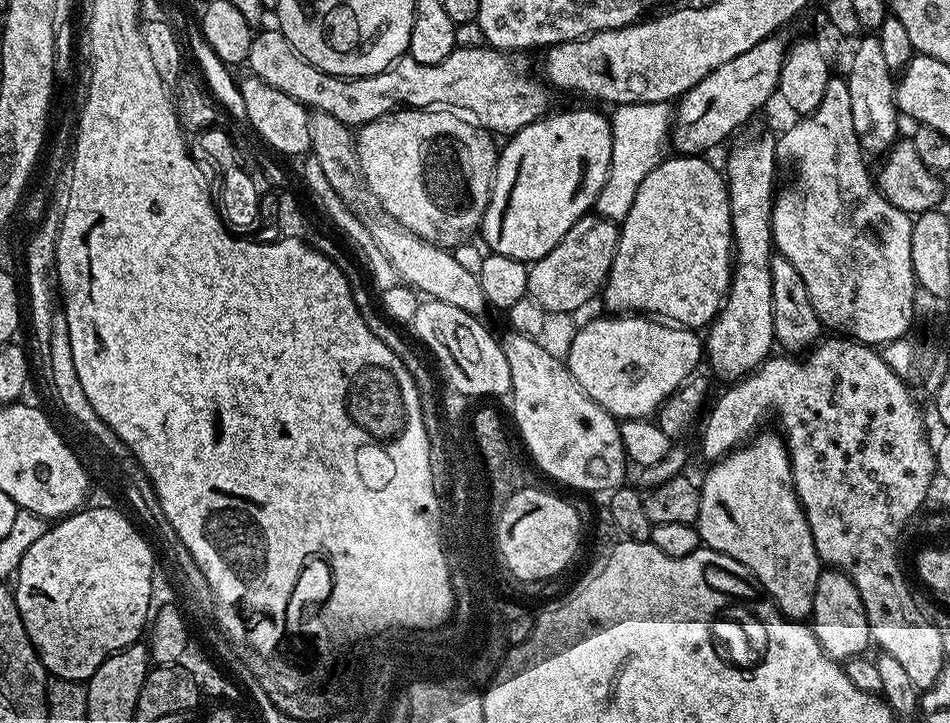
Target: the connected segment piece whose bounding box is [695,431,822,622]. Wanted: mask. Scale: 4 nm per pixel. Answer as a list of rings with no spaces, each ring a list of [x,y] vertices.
[[[775,431],[764,432],[752,437],[743,446],[731,451],[711,465],[712,468],[699,481],[700,509],[696,519],[696,529],[700,531],[703,547],[713,548],[726,554],[756,575],[756,580],[764,591],[772,597],[776,607],[790,620],[807,621],[814,606],[814,590],[822,571],[822,561],[814,546],[806,514],[796,497],[796,487],[792,481],[792,460],[788,456],[788,445],[783,435]]]

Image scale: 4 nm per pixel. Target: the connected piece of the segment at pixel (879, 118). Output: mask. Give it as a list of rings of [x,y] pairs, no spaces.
[[[864,34],[856,42],[856,49],[848,60],[848,72],[846,71],[850,86],[850,107],[854,117],[854,134],[858,134],[858,142],[865,153],[884,154],[896,143],[896,131],[900,128],[900,120],[902,121],[894,95],[894,70],[886,66],[879,35]]]

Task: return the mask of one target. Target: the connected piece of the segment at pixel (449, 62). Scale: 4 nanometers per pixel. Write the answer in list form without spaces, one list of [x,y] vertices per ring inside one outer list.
[[[272,30],[257,31],[253,35],[246,68],[251,75],[274,86],[274,90],[282,90],[282,94],[290,94],[290,98],[309,109],[330,114],[338,118],[338,122],[349,126],[369,124],[397,106],[429,110],[437,106],[451,106],[465,113],[473,112],[468,114],[475,117],[481,128],[493,134],[511,134],[530,126],[550,112],[549,85],[543,79],[535,80],[520,56],[523,55],[509,54],[491,46],[457,47],[437,64],[414,62],[412,56],[405,54],[384,72],[345,78],[318,70],[318,66],[306,62],[306,58],[292,49],[280,31]]]

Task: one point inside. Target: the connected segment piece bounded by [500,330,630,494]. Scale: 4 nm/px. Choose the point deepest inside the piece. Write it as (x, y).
(574, 441)

